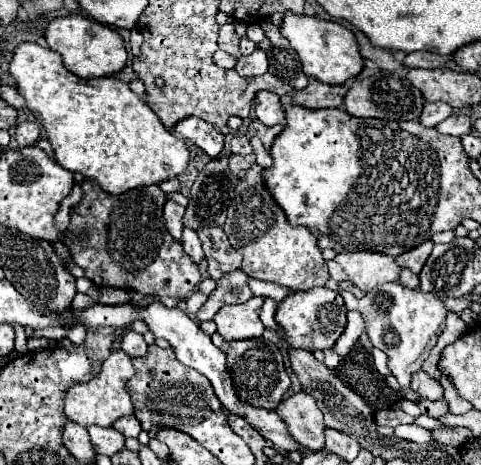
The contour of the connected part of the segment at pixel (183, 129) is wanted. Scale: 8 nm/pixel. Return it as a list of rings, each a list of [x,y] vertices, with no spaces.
[[[186,117],[186,119],[178,121],[178,125],[174,125],[174,131],[180,137],[188,139],[190,143],[198,145],[212,159],[218,157],[224,149],[224,135],[218,129],[214,129],[212,125],[208,125],[206,121],[198,119],[198,117]]]

